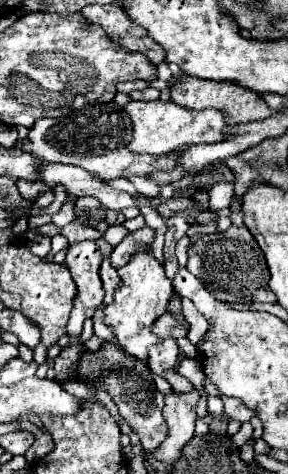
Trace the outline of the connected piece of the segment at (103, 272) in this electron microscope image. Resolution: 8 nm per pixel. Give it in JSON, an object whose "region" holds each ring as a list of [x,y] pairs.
{"region":[[[104,258],[104,262],[102,262],[102,266],[100,266],[100,278],[102,278],[102,282],[104,282],[104,290],[106,290],[106,304],[110,304],[112,300],[112,294],[114,294],[114,290],[116,290],[116,286],[118,286],[118,282],[120,282],[120,278],[118,278],[118,272],[116,272],[116,268],[112,268],[112,264],[110,264],[110,260],[108,258]]]}

